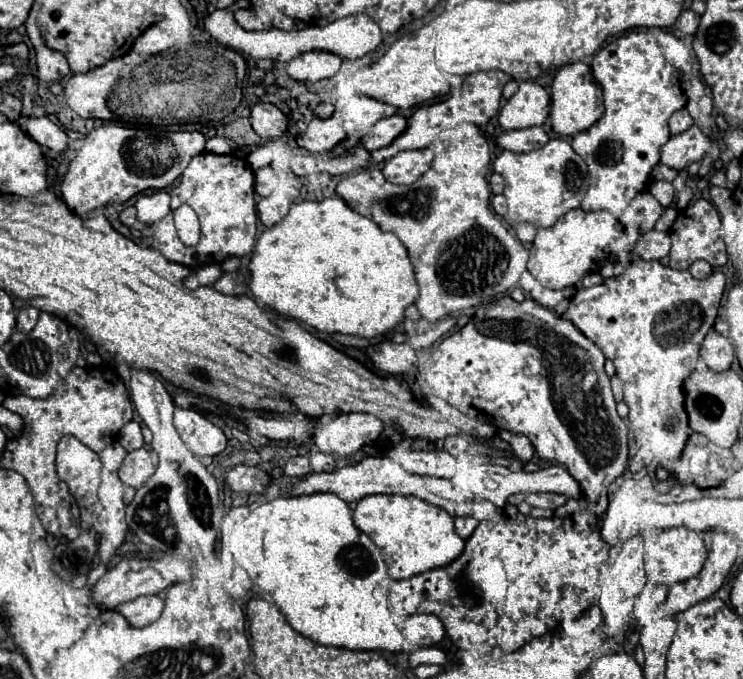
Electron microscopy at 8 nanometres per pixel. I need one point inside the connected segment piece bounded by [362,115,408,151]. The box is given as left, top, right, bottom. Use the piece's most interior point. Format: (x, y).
(386, 130)

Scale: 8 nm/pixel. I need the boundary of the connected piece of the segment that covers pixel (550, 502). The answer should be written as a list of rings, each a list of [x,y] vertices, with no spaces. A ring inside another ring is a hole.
[[[528,493],[526,503],[530,507],[542,507],[542,509],[556,509],[566,503],[564,495],[558,493]]]

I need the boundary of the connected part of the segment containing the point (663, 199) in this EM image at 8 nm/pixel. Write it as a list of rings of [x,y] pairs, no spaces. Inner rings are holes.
[[[654,181],[649,187],[649,192],[656,197],[662,207],[668,207],[674,201],[675,190],[671,182]]]

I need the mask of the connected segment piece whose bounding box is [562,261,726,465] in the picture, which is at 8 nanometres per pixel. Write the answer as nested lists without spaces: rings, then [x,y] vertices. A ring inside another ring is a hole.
[[[638,261],[630,265],[622,275],[604,279],[602,285],[580,289],[572,297],[566,313],[562,315],[564,319],[572,321],[576,329],[580,329],[580,333],[584,333],[590,341],[594,341],[602,349],[602,353],[614,363],[616,375],[624,381],[624,401],[630,407],[630,413],[628,413],[630,429],[644,435],[644,439],[648,439],[654,461],[660,465],[670,465],[672,461],[676,461],[686,445],[688,417],[684,411],[682,383],[696,369],[700,345],[706,333],[714,327],[714,319],[720,309],[724,287],[726,287],[726,277],[722,271],[716,271],[712,273],[712,277],[706,277],[706,279],[694,279],[690,271],[686,269],[672,269],[668,265],[662,265],[660,261]],[[664,399],[666,401],[678,399],[678,409],[672,409],[670,405],[666,405]],[[676,417],[684,417],[686,423],[680,425]],[[672,425],[676,425],[674,443],[670,441]]]

